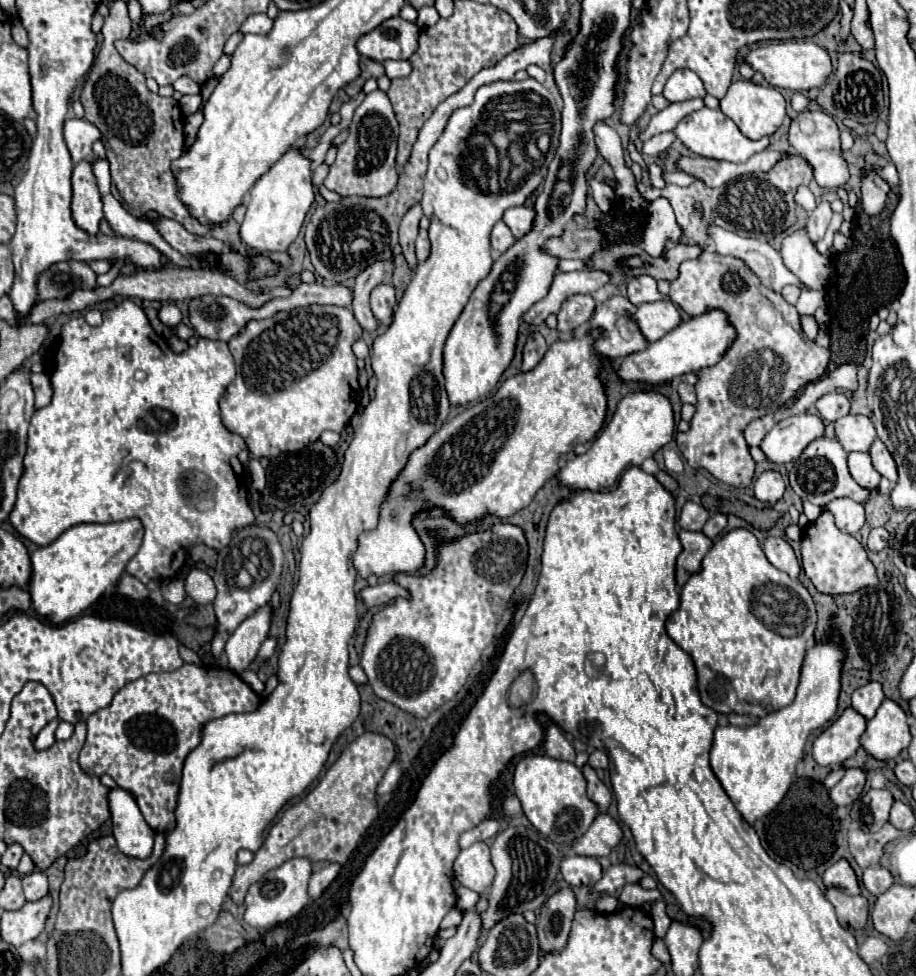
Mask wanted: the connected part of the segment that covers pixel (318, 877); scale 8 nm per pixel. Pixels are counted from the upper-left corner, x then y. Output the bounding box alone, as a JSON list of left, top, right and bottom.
[308,863,340,899]

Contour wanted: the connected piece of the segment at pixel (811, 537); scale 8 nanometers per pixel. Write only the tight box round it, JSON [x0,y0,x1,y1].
[800,511,878,595]

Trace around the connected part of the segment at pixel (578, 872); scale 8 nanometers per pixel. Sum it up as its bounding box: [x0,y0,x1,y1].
[560,855,602,885]

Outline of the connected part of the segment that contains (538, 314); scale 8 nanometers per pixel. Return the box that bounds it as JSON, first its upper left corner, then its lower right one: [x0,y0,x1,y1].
[524,269,610,325]

